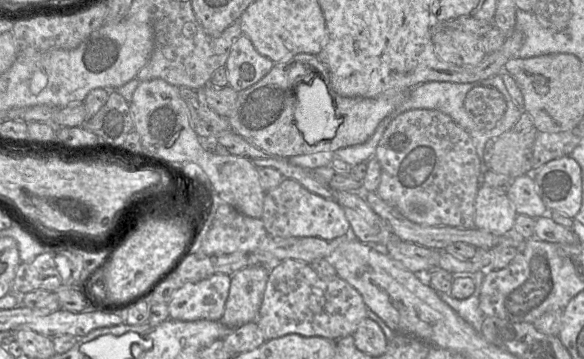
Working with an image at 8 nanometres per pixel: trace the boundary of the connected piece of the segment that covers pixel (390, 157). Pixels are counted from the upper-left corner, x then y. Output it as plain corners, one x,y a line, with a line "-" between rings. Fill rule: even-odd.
412,109
401,113
386,128
375,156
381,164
381,182
376,194
404,217
425,226
475,228
480,162
470,135
450,116
434,109

